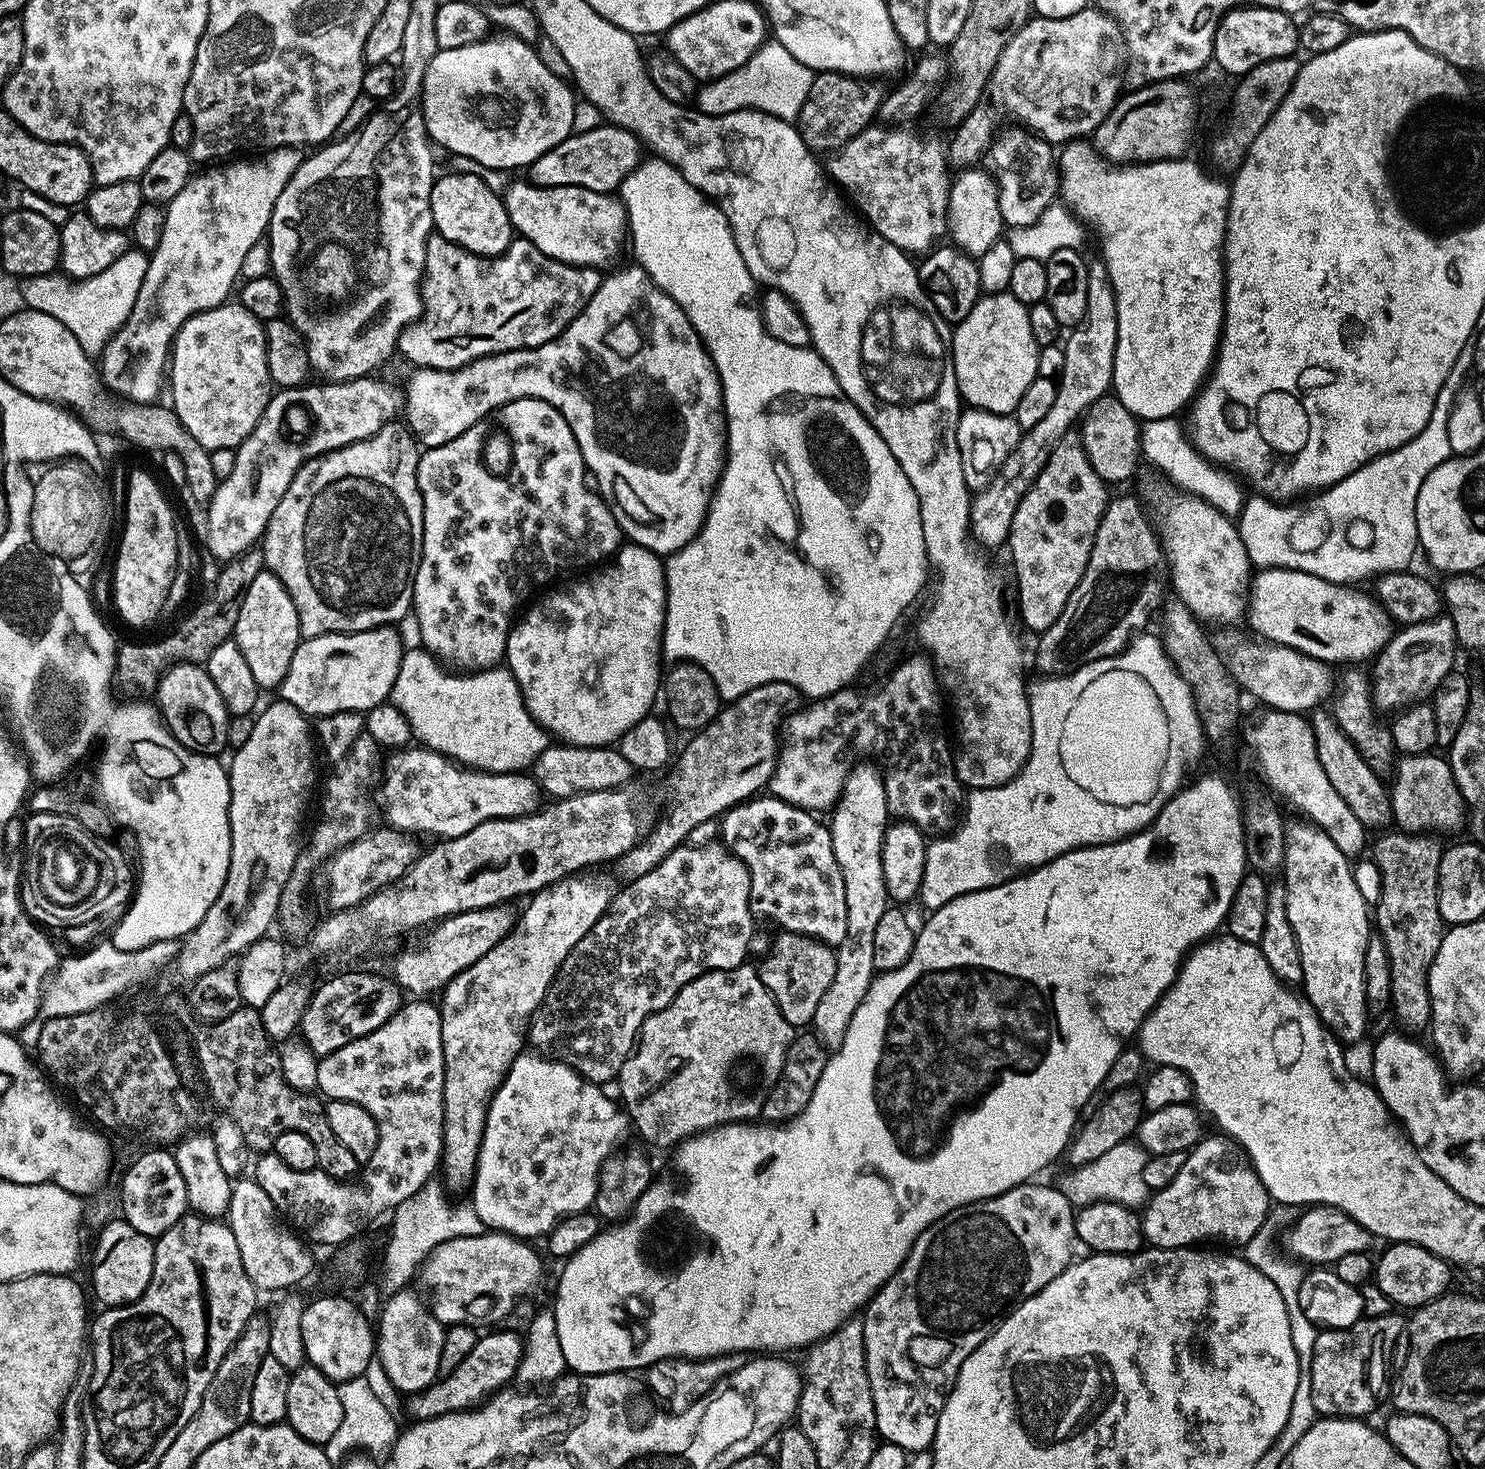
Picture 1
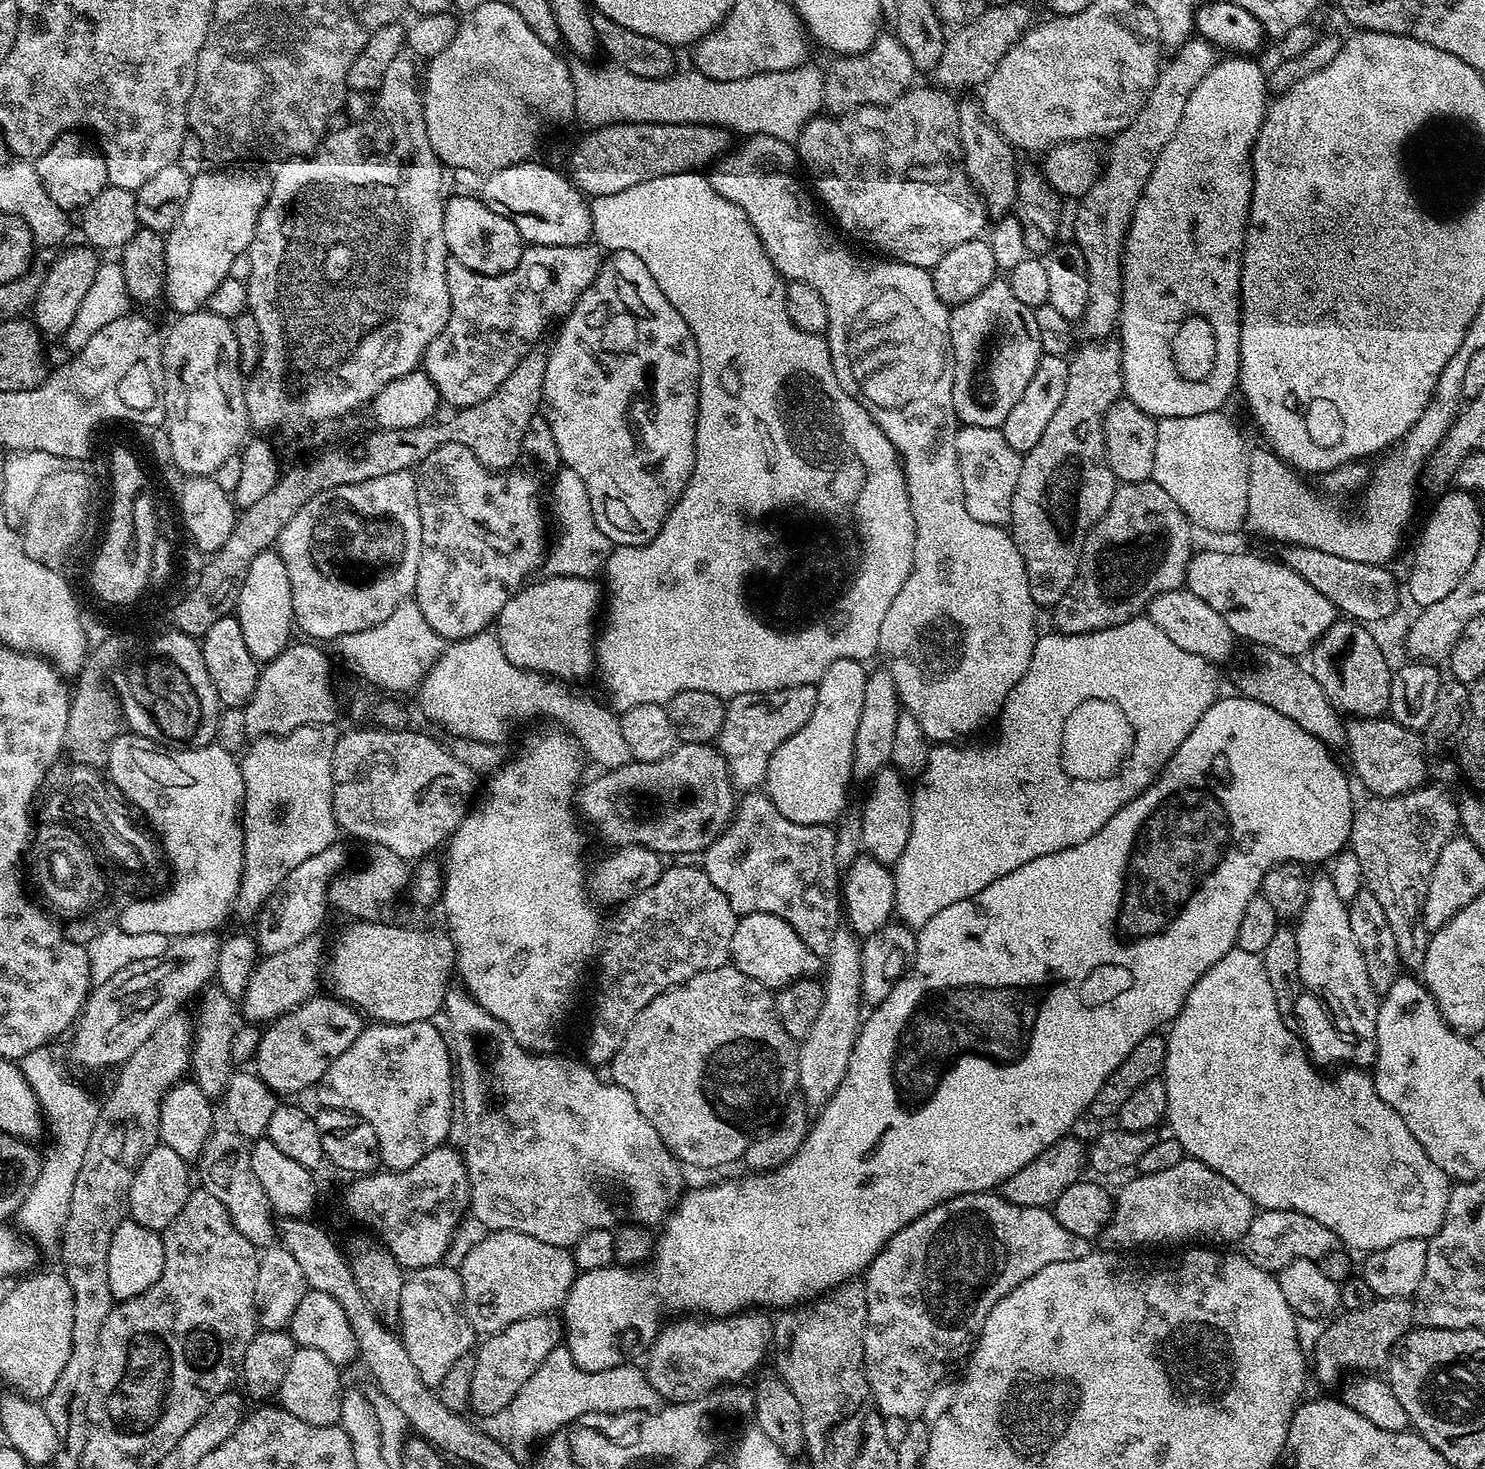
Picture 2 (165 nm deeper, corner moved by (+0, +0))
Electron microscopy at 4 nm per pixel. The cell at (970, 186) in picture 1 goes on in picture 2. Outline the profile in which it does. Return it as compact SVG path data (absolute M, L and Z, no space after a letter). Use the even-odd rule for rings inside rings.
M968 100L959 105L960 148L964 151L964 168L984 200L987 215L992 218L1009 215L1016 203L1017 153L1007 138L984 115L981 105Z

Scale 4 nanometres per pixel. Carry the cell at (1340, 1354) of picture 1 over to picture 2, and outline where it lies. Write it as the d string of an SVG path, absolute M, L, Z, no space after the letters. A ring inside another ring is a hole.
M1376 1298L1372 1304L1366 1306L1364 1309L1341 1311L1339 1315L1329 1319L1324 1324L1322 1338L1318 1338L1316 1350L1311 1353L1310 1360L1311 1363L1312 1360L1316 1363L1317 1378L1324 1384L1332 1384L1343 1372L1352 1372L1348 1374L1379 1373L1387 1365L1388 1357L1392 1355L1392 1349L1399 1344L1400 1339L1404 1337L1404 1333L1409 1331L1413 1327L1413 1324L1414 1304L1408 1298L1397 1298L1394 1300Z

